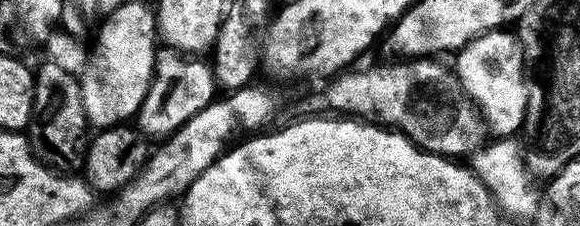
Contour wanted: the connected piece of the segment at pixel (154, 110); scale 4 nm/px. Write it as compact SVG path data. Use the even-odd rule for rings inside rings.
M168 46L156 50L155 72L137 112L137 127L144 136L166 137L173 134L189 117L196 115L216 98L217 88L215 74L211 72L211 63L202 63L199 59L202 58L185 57L184 52L175 51Z

